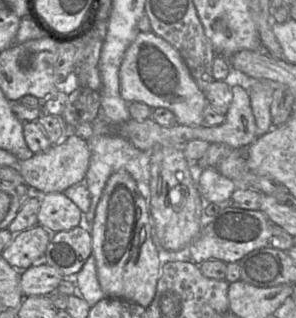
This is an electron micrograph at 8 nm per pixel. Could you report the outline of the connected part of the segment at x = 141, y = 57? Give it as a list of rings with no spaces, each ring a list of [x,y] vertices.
[[[152,31],[137,33],[121,63],[119,82],[121,97],[127,103],[142,102],[152,109],[159,107],[167,108],[175,115],[177,124],[179,125],[203,125],[203,110],[208,104],[205,93],[197,86],[181,54],[170,43]]]

